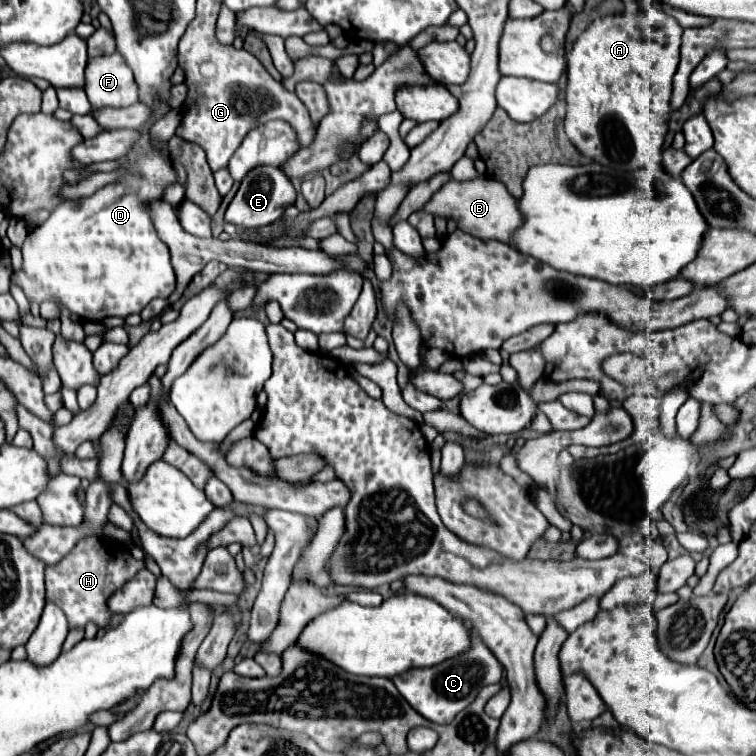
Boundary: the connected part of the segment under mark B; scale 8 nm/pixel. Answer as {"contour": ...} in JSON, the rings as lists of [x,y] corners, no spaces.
{"contour":[[[473,179],[473,181],[447,181],[425,205],[425,211],[431,215],[441,215],[445,219],[455,219],[459,229],[479,237],[479,239],[495,239],[511,245],[511,235],[521,227],[523,213],[519,209],[517,199],[507,191],[507,187],[493,179]]]}

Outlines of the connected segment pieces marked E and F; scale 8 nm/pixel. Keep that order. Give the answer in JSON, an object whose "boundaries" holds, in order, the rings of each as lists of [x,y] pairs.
{"boundaries":[[[[273,165],[253,167],[253,171],[249,171],[249,175],[245,175],[245,179],[241,181],[241,187],[235,193],[233,201],[229,203],[225,221],[233,223],[239,229],[265,227],[281,219],[285,207],[293,205],[293,201],[295,201],[295,189],[281,167],[273,167]]],[[[119,53],[89,59],[85,69],[85,93],[93,109],[127,107],[137,103],[133,71]]]]}

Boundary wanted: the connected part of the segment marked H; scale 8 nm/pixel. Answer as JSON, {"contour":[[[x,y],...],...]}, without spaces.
{"contour":[[[87,537],[79,541],[63,561],[45,567],[47,599],[63,609],[71,627],[85,627],[89,621],[93,621],[97,627],[105,627],[111,619],[107,609],[109,595],[143,567],[143,561],[135,561],[127,547],[117,543],[105,545],[105,541],[97,537]]]}

